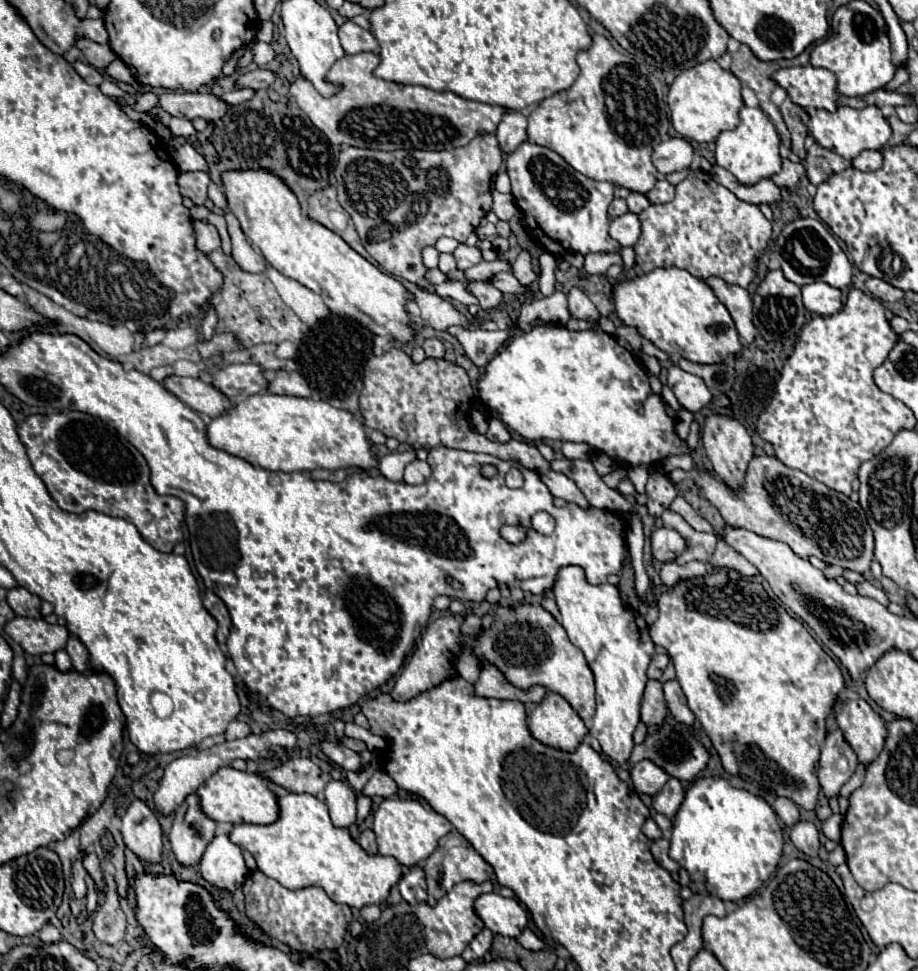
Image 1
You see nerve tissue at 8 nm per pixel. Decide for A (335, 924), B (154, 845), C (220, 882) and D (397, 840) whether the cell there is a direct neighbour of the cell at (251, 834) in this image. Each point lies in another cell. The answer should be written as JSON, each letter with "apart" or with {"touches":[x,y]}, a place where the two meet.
{"A":{"touches":[303,888]},"B":"apart","C":{"touches":[232,841]},"D":{"touches":[394,858]}}

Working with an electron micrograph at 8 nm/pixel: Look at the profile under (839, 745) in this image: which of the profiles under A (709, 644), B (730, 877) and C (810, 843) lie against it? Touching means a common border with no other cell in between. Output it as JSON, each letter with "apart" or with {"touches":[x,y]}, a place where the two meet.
{"A":{"touches":[818,762]},"B":"apart","C":"apart"}

